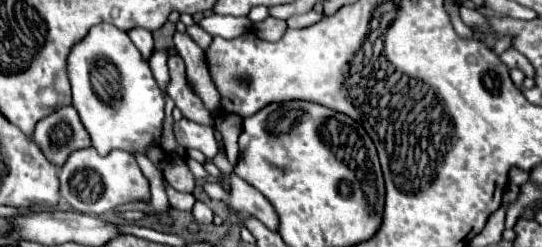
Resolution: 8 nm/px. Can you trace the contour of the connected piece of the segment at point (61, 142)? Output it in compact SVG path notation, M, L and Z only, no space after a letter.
M65 106L43 118L35 128L33 140L39 148L43 148L45 158L49 158L49 162L57 168L65 164L71 152L91 146L89 134L73 106Z

